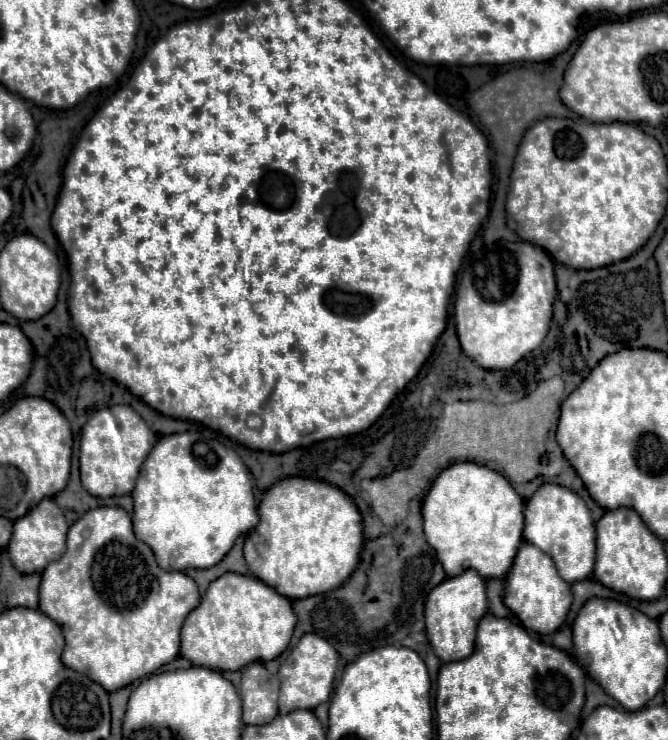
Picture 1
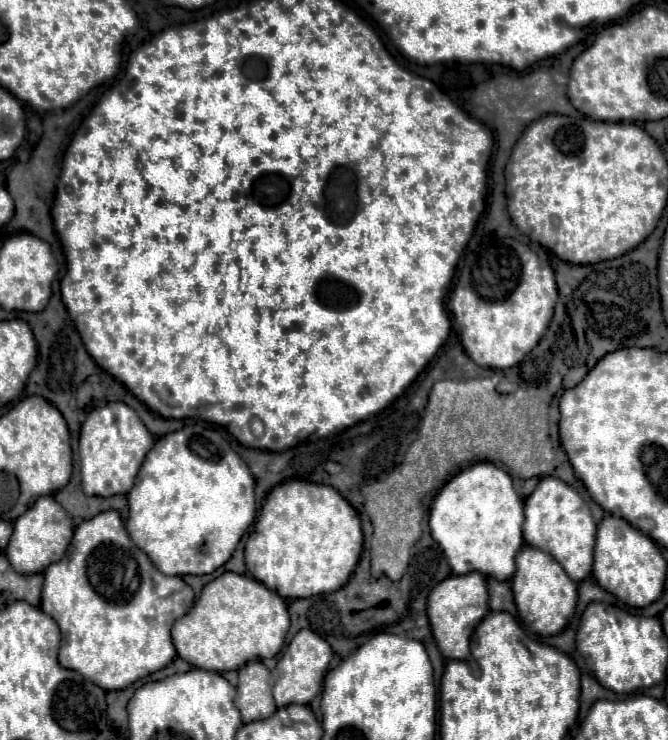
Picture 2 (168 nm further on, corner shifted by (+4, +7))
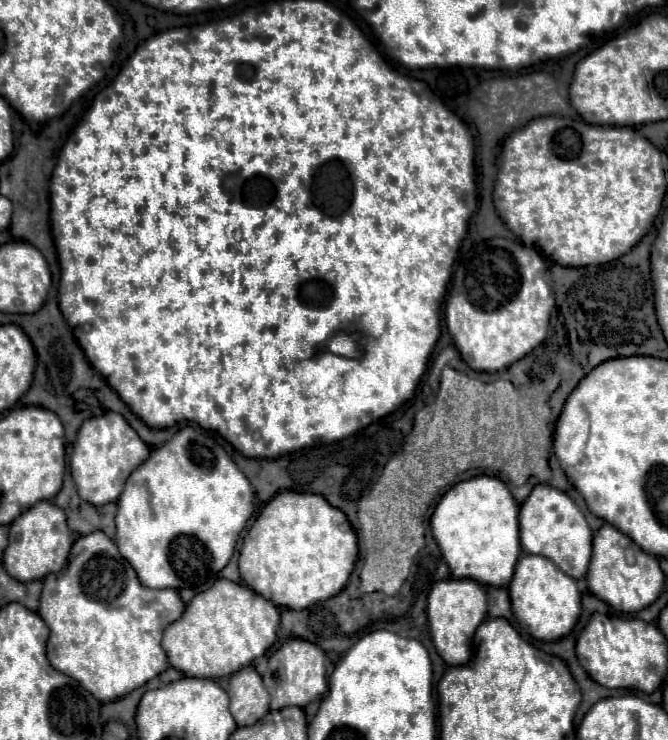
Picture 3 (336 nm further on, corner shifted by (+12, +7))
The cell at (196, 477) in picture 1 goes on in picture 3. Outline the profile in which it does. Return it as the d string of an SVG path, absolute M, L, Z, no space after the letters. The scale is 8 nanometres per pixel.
M184 426L168 442L152 448L148 460L144 460L128 478L128 484L118 498L116 546L136 568L144 586L176 590L196 588L216 576L232 558L240 532L254 512L252 498L254 490L250 482L216 440L192 426Z

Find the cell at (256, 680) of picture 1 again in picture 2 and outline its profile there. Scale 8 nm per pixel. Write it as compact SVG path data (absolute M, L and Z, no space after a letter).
M252 660L238 670L238 696L236 708L244 722L264 720L276 712L270 672L260 660Z

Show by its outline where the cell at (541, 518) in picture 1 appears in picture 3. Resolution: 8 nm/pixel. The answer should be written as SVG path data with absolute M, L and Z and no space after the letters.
M546 484L532 488L530 496L520 506L520 544L524 552L548 556L562 572L572 578L584 578L592 552L592 530L576 506L576 502L562 490Z

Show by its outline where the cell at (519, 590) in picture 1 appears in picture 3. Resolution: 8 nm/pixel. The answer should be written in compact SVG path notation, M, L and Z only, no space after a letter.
M524 554L516 564L508 592L518 626L538 640L550 642L566 636L580 616L580 590L576 580L560 572L560 568L544 556Z

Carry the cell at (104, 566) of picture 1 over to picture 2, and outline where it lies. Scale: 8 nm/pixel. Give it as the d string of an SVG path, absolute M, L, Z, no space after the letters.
M114 510L102 512L92 520L84 520L68 546L66 556L54 562L44 572L44 590L40 608L56 620L62 632L60 666L80 672L84 678L100 684L106 692L124 690L140 678L162 670L176 658L170 638L172 624L184 616L194 604L192 588L180 576L162 574L148 556L128 538L120 514Z

